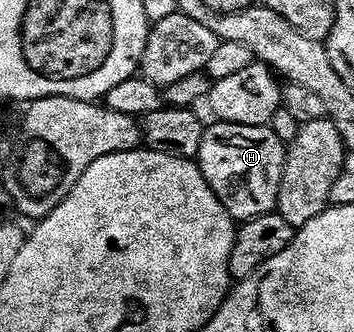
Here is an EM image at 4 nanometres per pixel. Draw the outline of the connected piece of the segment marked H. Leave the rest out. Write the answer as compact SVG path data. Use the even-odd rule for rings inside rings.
M215 119L204 128L197 164L228 215L242 223L275 209L284 152L285 142L273 135L270 124L242 125Z

